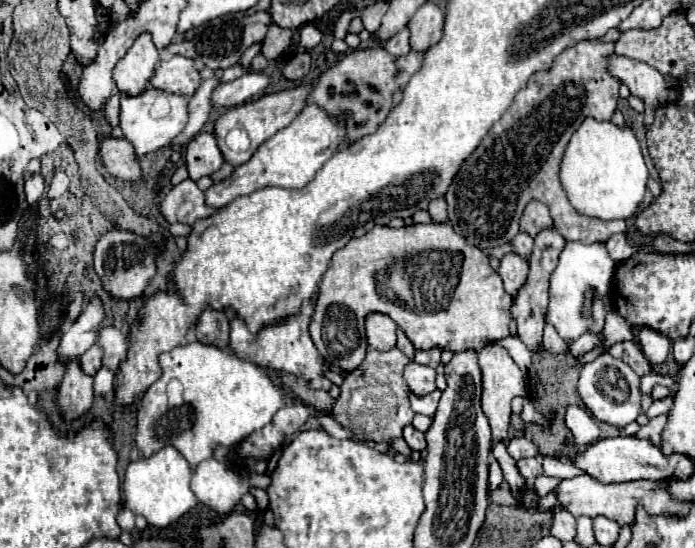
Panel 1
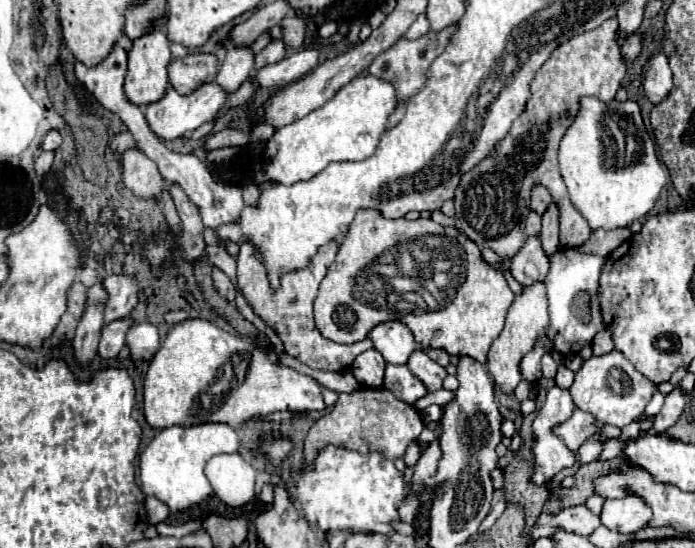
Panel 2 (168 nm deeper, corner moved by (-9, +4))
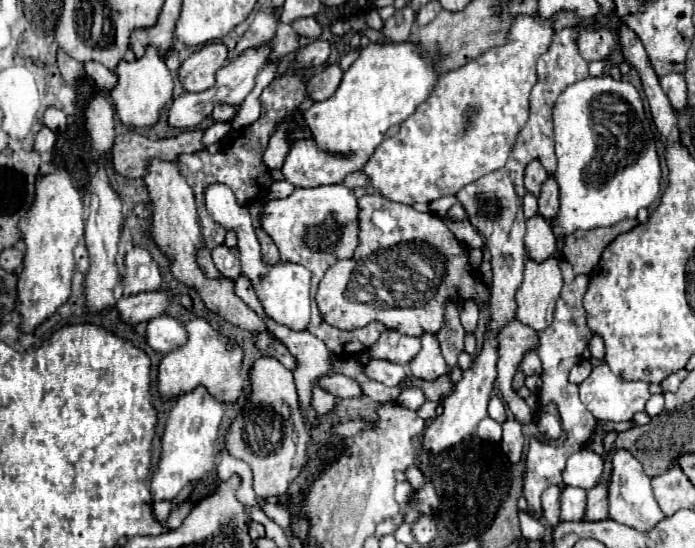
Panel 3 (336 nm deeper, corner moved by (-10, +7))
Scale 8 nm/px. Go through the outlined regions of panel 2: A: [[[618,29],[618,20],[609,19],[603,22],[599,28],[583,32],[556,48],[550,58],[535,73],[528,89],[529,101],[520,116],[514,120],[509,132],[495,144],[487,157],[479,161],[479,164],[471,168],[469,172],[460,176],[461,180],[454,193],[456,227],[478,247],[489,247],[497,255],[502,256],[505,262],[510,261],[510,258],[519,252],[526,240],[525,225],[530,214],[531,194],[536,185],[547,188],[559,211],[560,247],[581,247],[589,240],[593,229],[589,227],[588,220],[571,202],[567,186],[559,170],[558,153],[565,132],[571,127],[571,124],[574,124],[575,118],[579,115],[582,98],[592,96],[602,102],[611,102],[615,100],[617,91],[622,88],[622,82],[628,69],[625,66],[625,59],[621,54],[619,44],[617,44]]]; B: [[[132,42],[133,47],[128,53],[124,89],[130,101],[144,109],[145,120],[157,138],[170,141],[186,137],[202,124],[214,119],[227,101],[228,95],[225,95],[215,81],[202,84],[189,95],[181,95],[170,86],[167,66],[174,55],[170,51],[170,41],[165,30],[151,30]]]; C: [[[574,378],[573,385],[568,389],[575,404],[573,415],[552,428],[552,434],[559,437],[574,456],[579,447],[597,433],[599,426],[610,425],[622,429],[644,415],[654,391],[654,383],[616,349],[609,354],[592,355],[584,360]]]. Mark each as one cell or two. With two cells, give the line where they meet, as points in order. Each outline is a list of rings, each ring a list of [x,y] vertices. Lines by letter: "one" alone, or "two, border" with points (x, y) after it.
A: one
B: two, border (169, 84), (162, 96), (147, 103), (143, 108)
C: two, border (575, 407), (588, 411), (599, 425)

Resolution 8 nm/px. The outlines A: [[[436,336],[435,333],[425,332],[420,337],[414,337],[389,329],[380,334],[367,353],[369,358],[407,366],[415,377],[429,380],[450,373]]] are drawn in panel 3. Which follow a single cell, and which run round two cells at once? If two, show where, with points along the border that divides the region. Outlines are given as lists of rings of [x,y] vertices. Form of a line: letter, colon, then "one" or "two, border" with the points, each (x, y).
A: two, border (419, 337), (419, 350), (407, 366)

